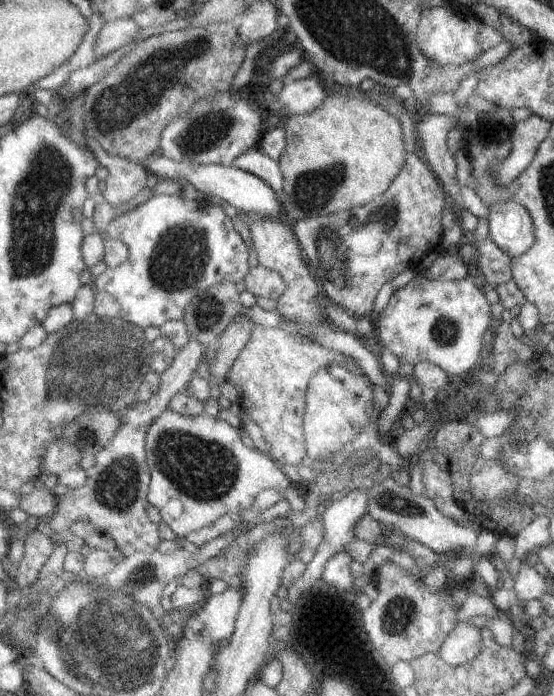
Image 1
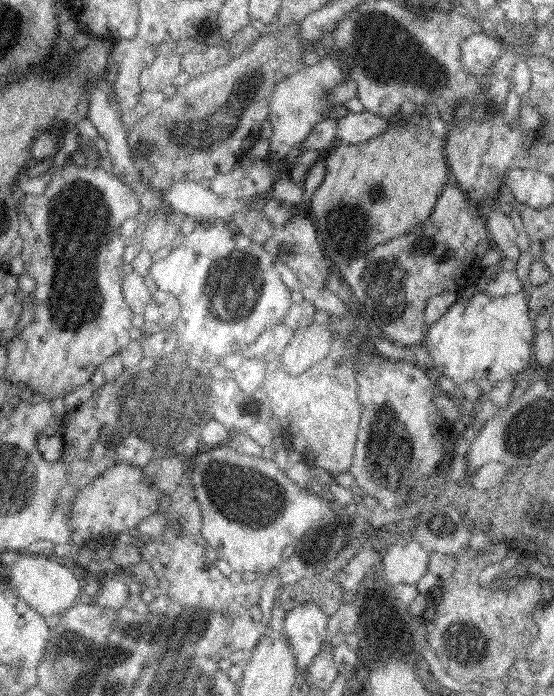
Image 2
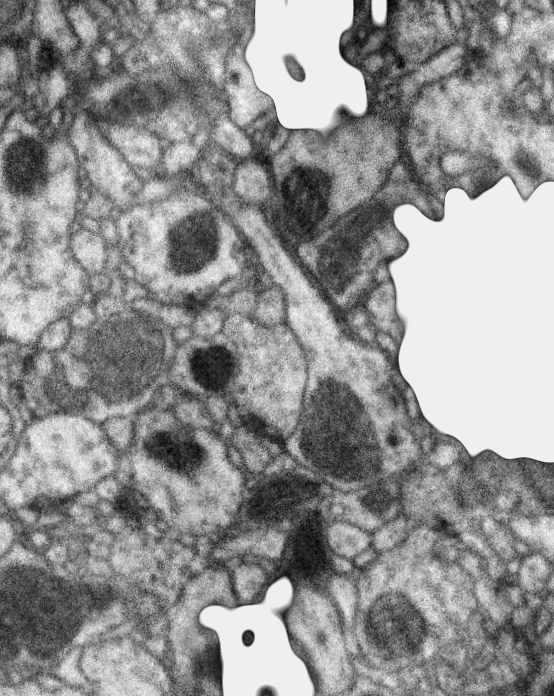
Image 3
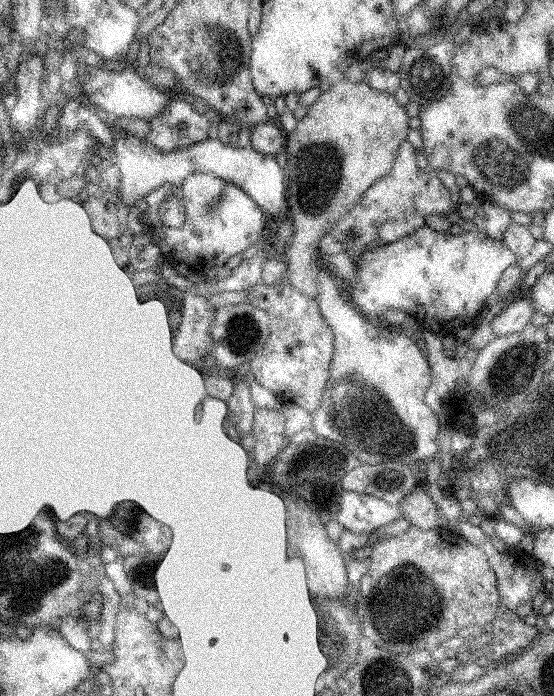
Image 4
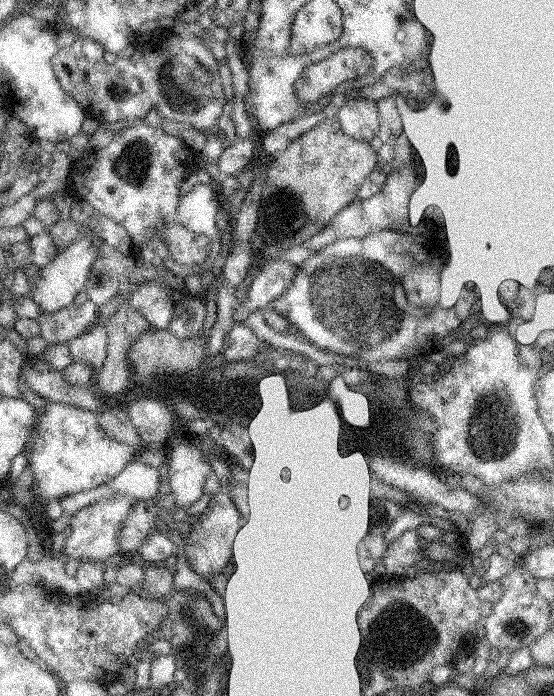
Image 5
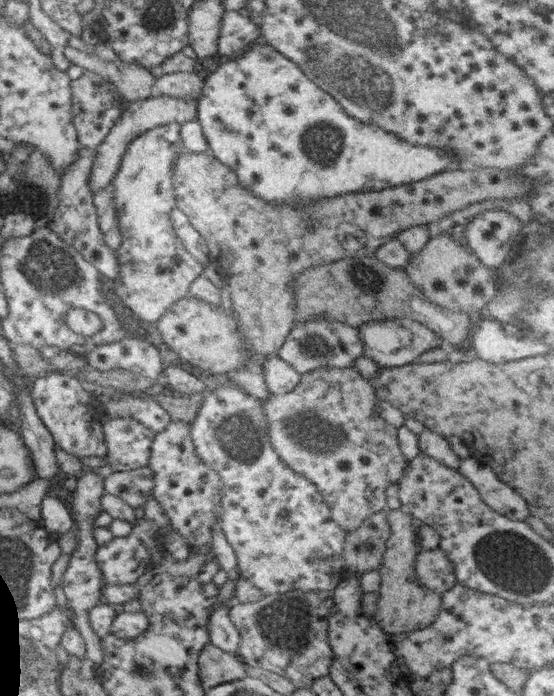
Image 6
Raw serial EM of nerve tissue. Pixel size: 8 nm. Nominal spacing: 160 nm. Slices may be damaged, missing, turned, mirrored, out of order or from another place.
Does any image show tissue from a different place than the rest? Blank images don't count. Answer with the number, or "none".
6

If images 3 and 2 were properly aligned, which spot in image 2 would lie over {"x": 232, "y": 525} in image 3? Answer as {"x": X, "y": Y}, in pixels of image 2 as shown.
{"x": 294, "y": 560}

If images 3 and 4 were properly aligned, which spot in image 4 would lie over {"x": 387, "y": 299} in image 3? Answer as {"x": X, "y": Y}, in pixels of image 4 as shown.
{"x": 407, "y": 272}

